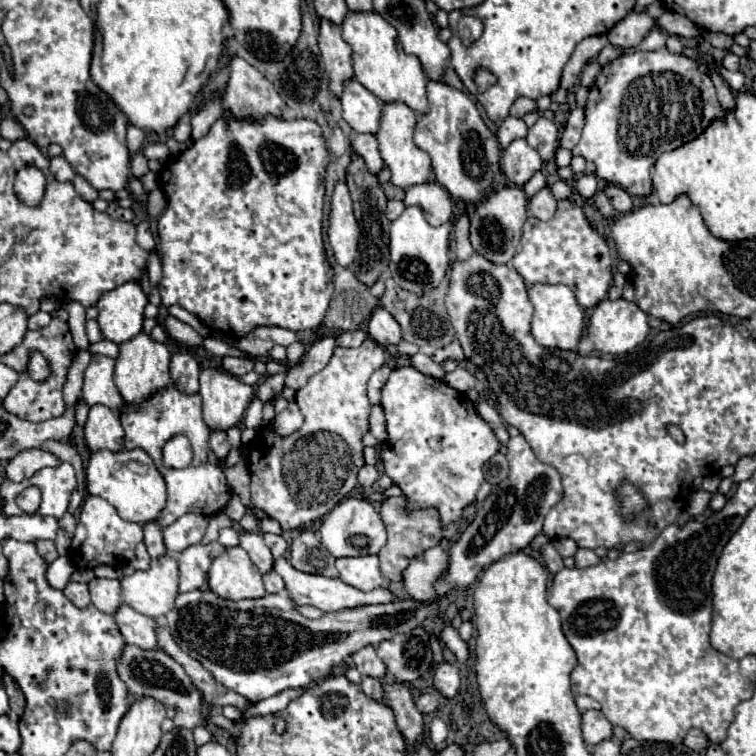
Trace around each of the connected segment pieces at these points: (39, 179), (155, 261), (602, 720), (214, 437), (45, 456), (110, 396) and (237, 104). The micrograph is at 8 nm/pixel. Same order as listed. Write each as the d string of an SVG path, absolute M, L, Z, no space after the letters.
M27 166L16 172L14 192L18 200L26 206L38 206L42 202L46 187L46 179L41 170Z
M154 250L148 256L148 274L150 274L150 284L152 286L158 284L158 280L162 278L162 264L160 264L160 258Z
M588 710L582 714L582 738L588 746L600 744L602 740L612 738L612 724L598 710Z
M212 430L208 444L210 444L210 450L212 450L220 460L222 460L222 458L228 454L228 450L230 450L230 442L228 442L224 430Z
M28 448L18 452L6 466L6 476L12 482L22 482L24 478L30 478L34 472L38 472L40 468L46 466L58 466L60 458L54 456L48 450L42 448Z
M92 354L92 360L84 372L82 398L88 406L104 404L108 408L120 408L122 396L114 384L114 358Z
M232 56L230 80L224 94L224 108L234 116L262 120L268 114L280 116L284 100L274 86L244 58Z

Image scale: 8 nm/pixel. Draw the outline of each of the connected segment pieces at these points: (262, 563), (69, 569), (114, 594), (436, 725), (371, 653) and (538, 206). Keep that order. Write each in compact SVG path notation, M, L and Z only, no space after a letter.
M240 532L240 546L248 552L250 560L258 566L260 572L268 572L272 568L270 548L266 548L260 534L256 534L256 532Z
M60 556L60 558L56 558L54 562L48 564L46 580L48 580L48 584L52 588L64 590L72 572L74 572L74 564L70 564L70 558L68 556Z
M94 578L88 582L90 588L90 596L92 596L92 604L106 612L106 614L114 614L116 608L120 606L120 582L118 580L110 580L110 578Z
M435 718L428 727L429 738L431 741L444 741L448 735L448 727L439 718Z
M362 648L362 652L354 652L354 656L350 656L350 660L354 662L356 670L362 676L372 676L372 678L386 678L386 664L382 664L382 660L376 654L376 648Z
M542 188L536 196L530 198L528 214L538 218L538 220L550 220L554 216L554 212L556 212L556 204L558 204L556 198L546 188Z

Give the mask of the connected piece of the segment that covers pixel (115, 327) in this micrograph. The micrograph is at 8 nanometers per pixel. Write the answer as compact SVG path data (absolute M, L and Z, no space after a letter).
M134 280L106 292L96 304L102 336L114 344L132 340L142 332L146 304L148 296Z

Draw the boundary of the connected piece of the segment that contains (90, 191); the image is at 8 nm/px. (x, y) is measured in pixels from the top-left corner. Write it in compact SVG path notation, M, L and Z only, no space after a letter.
M76 176L76 178L72 180L72 184L74 184L76 192L78 192L86 202L94 202L94 200L98 198L98 190L92 188L92 186L82 178L82 176Z

